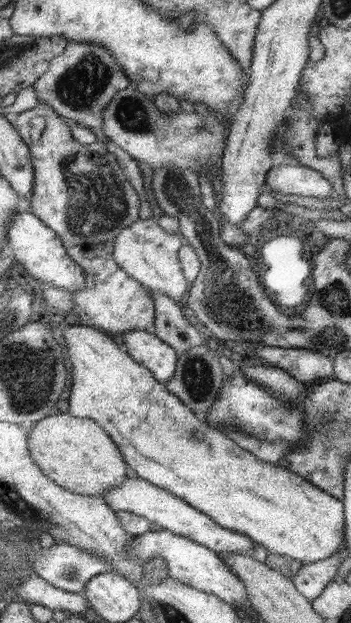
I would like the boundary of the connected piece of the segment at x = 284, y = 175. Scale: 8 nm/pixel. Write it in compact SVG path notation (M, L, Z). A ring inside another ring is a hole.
M300 164L271 167L267 172L265 185L274 193L314 196L320 201L332 192L332 185L328 180L322 178L315 170Z

